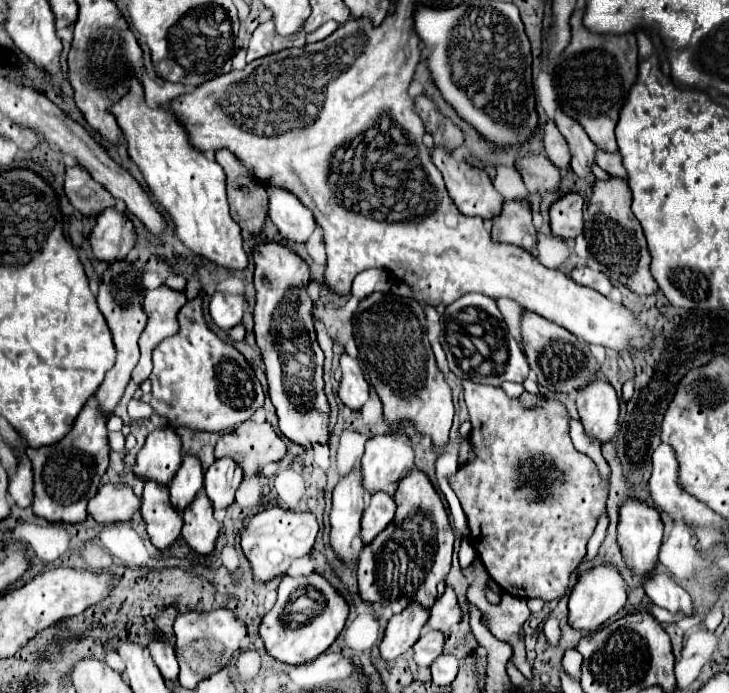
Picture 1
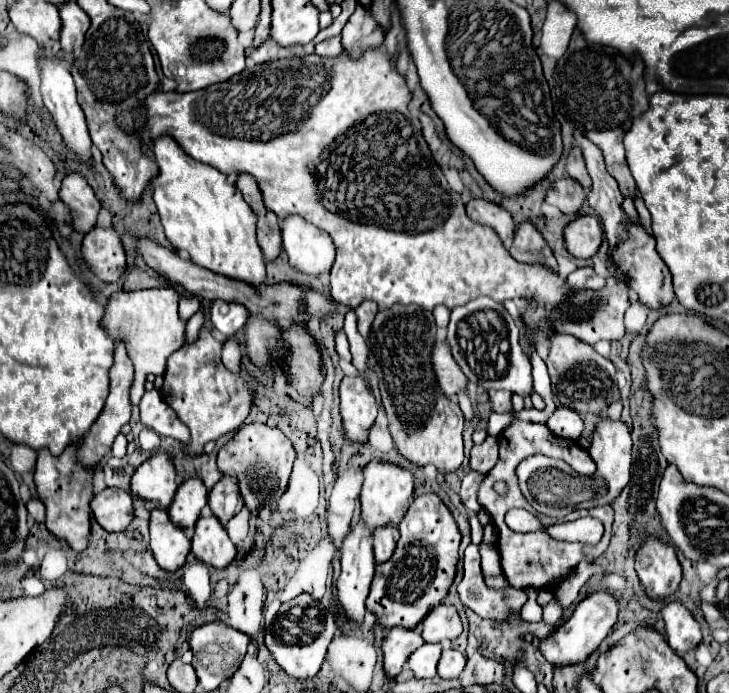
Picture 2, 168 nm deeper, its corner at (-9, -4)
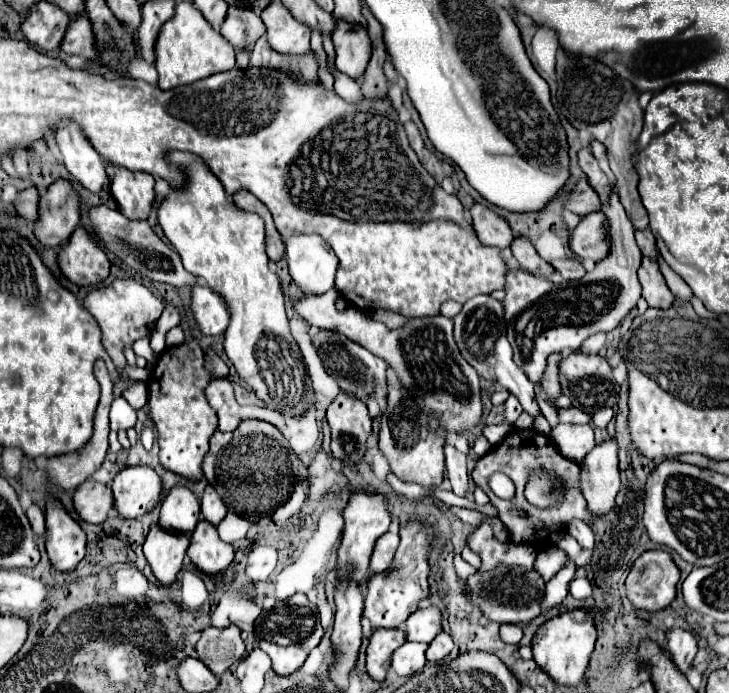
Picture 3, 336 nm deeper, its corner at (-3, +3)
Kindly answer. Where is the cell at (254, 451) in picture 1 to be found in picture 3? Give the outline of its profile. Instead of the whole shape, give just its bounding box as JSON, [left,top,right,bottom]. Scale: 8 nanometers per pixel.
[203,420,299,522]

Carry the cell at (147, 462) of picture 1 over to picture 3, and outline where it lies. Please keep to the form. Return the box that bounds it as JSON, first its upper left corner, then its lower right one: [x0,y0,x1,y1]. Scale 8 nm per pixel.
[111,466,163,518]

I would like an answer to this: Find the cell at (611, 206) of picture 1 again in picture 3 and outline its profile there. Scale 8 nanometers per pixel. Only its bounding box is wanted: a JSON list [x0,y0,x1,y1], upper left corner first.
[637,256,675,308]

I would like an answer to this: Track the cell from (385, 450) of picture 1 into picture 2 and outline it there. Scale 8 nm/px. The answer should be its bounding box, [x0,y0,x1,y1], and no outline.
[359,461,413,531]

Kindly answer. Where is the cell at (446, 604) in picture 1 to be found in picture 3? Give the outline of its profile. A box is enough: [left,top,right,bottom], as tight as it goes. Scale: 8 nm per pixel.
[405,606,443,644]

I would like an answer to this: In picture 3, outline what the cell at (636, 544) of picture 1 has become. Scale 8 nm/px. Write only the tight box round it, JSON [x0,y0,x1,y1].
[627,550,679,612]

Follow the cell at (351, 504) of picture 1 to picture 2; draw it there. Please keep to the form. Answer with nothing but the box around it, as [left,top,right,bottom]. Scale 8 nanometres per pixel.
[337,521,375,625]

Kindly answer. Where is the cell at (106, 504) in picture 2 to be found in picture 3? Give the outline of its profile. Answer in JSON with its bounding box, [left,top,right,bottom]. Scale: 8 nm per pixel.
[73,480,115,524]

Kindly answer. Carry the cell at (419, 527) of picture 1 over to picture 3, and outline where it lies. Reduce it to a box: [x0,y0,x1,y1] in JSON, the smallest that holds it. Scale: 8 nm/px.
[363,518,435,628]

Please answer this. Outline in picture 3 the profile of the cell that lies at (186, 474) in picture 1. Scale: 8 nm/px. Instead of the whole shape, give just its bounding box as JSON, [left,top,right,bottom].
[159,486,201,534]

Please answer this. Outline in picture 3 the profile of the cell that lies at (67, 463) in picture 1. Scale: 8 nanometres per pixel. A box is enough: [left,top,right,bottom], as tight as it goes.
[45,498,85,570]

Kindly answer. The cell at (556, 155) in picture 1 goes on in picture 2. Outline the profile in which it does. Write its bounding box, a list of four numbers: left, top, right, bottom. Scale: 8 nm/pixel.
[567,147,591,191]

